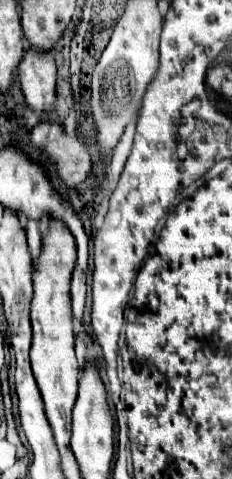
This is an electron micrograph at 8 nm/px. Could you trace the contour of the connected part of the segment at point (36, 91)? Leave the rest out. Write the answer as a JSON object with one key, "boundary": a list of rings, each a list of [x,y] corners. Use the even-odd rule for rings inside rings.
{"boundary":[[[26,44],[18,78],[26,102],[36,112],[50,112],[56,104],[56,64],[52,54],[38,54]]]}

